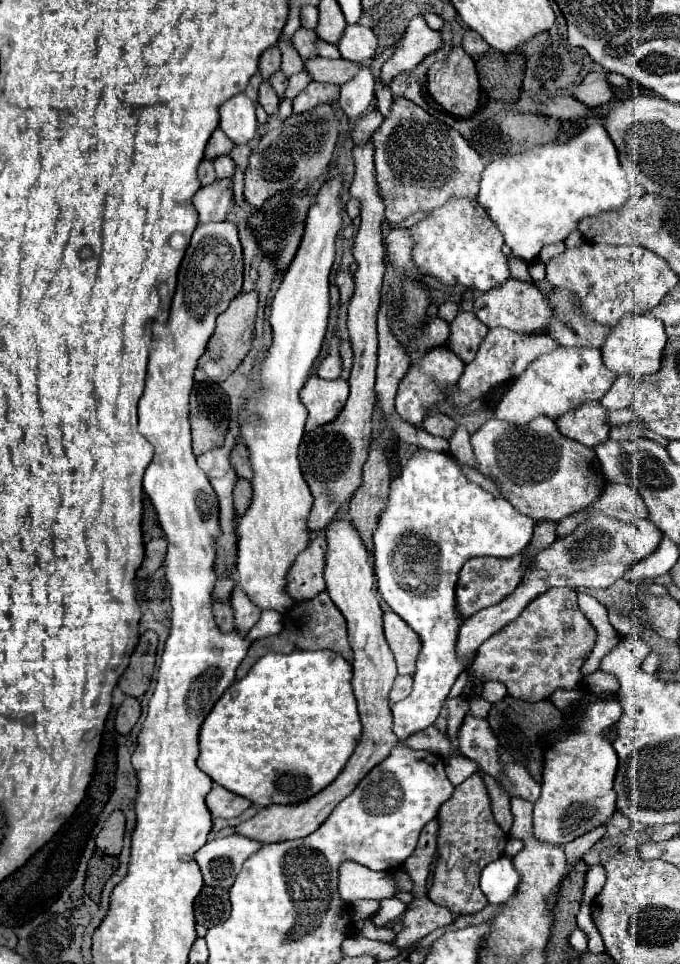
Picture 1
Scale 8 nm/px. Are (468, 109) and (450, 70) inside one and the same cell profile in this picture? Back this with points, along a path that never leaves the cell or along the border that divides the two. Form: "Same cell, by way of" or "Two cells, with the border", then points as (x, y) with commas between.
Same cell, by way of (453, 92)

